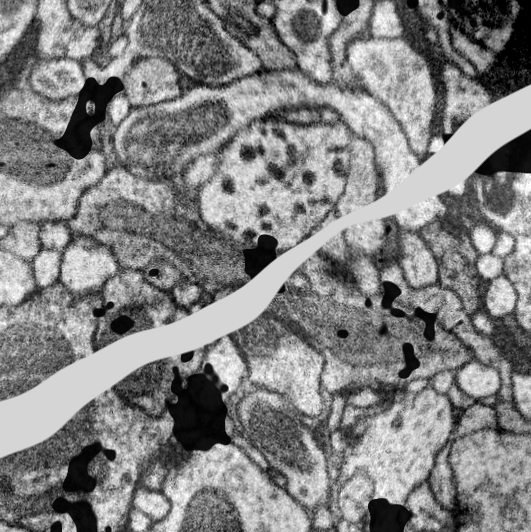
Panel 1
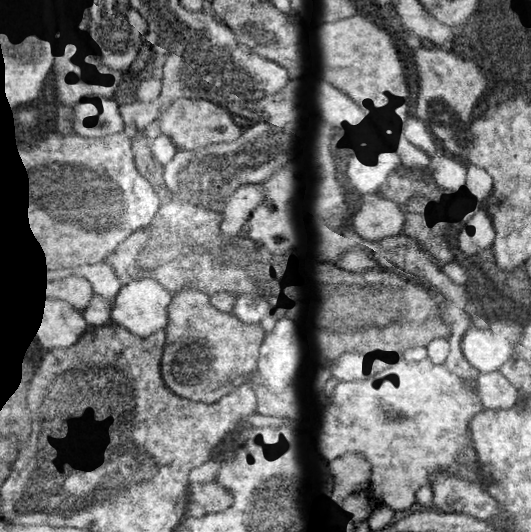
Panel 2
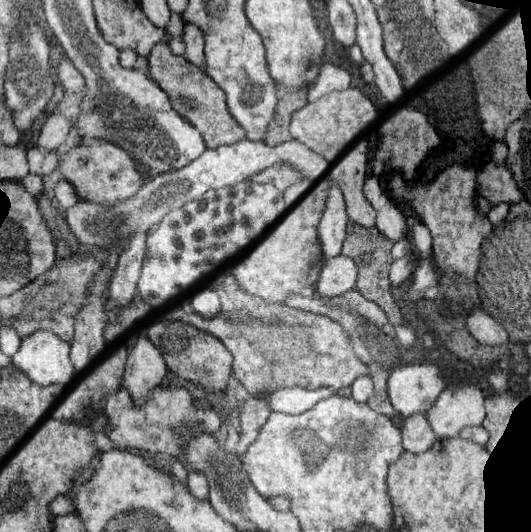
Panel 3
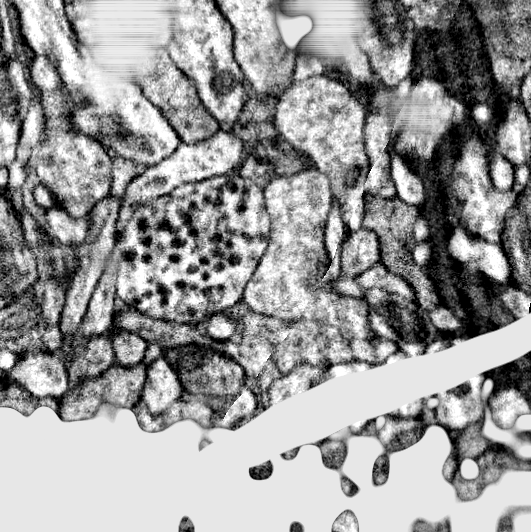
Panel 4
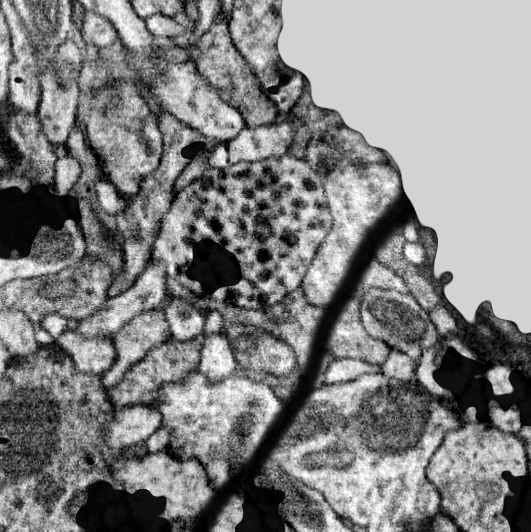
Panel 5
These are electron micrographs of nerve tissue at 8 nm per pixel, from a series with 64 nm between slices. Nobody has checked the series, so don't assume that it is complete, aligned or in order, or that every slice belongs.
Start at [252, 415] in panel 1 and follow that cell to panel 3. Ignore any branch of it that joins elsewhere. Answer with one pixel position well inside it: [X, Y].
[230, 492]

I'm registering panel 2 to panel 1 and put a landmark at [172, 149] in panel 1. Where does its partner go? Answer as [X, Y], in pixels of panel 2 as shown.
[225, 179]

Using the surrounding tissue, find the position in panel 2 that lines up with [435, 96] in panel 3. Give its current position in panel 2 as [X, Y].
[490, 42]

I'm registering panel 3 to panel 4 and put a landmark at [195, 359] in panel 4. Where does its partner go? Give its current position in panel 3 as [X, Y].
[180, 336]

